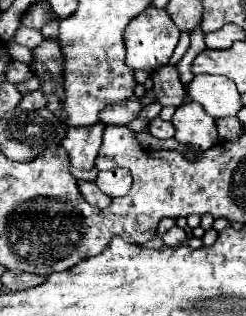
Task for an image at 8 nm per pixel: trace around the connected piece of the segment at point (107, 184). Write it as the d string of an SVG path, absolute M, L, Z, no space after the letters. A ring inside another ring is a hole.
M127 169L105 171L97 175L97 187L109 197L123 197L131 187L131 173Z

